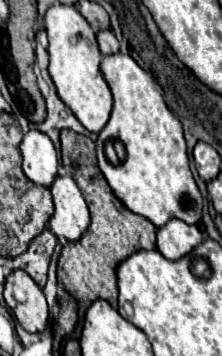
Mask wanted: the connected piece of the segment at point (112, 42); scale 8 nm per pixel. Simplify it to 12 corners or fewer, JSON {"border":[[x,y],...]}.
{"border":[[110,30],[96,32],[102,54],[118,52],[118,40]]}

